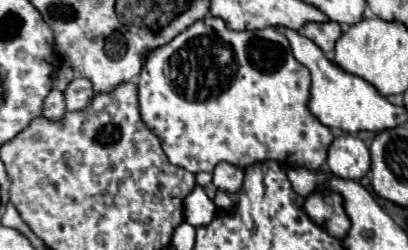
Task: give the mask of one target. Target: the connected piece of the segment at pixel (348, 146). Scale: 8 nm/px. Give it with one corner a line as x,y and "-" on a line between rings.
342,134
332,140
328,148
326,166
338,178
360,180
370,170
368,146
356,136

